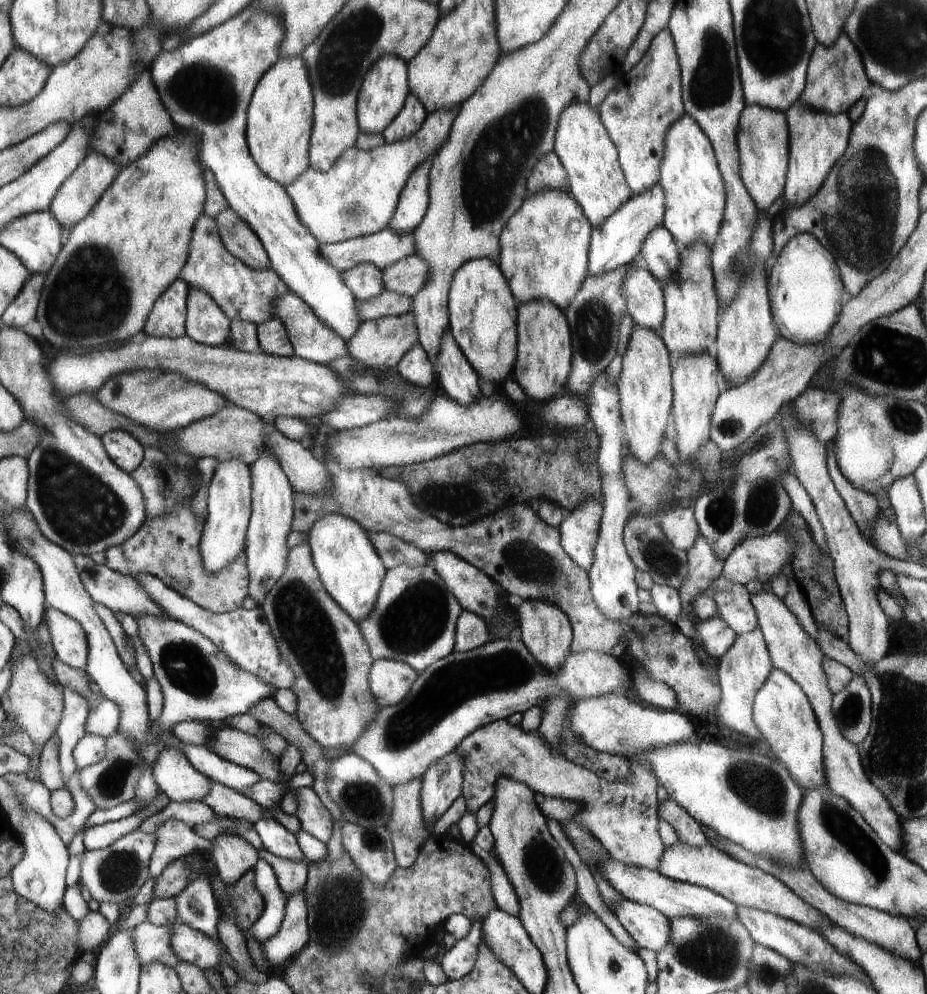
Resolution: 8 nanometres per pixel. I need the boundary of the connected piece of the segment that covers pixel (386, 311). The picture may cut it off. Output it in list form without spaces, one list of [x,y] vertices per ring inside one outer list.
[[[386,290],[370,302],[359,301],[359,315],[365,321],[384,317],[399,317],[413,310],[413,298]]]

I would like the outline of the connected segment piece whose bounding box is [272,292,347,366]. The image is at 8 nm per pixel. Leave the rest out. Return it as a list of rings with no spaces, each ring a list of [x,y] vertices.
[[[290,292],[287,296],[280,297],[275,302],[274,316],[283,322],[286,332],[294,344],[295,355],[301,359],[320,363],[321,365],[328,365],[332,361],[339,360],[339,358],[346,357],[347,343],[336,331],[326,326],[320,318],[318,318],[315,311],[312,310],[308,303],[304,302],[299,295]]]

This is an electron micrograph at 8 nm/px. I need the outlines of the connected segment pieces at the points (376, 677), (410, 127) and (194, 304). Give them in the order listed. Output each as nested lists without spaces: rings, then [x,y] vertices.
[[[375,659],[371,666],[370,685],[380,707],[398,705],[415,684],[417,670],[397,660]]]
[[[412,92],[408,93],[406,104],[399,116],[383,130],[383,137],[388,145],[403,141],[419,132],[427,118],[427,109]]]
[[[191,287],[188,335],[202,344],[230,344],[233,320],[207,291]]]

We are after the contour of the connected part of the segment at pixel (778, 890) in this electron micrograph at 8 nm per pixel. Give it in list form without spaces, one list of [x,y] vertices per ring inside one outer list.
[[[680,840],[675,842],[675,845],[666,848],[659,873],[677,881],[706,887],[727,898],[737,907],[744,905],[768,911],[814,930],[823,929],[823,924],[828,921],[822,912],[800,898],[774,875],[768,874],[758,867],[748,866],[748,863],[732,858],[724,850],[713,847],[710,843],[697,847]]]

